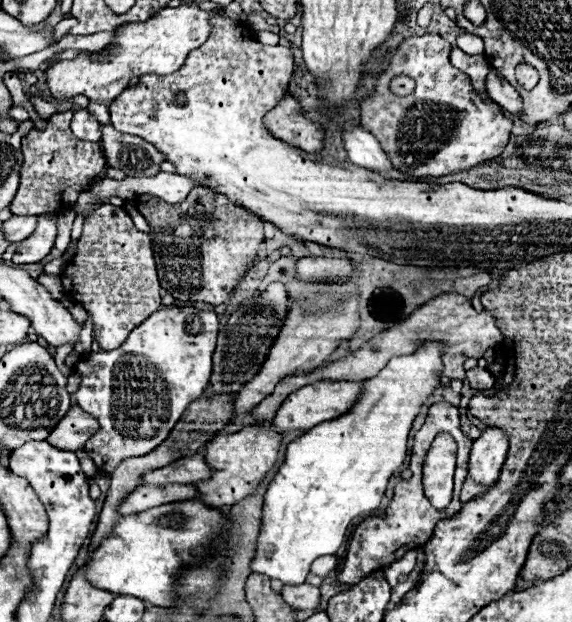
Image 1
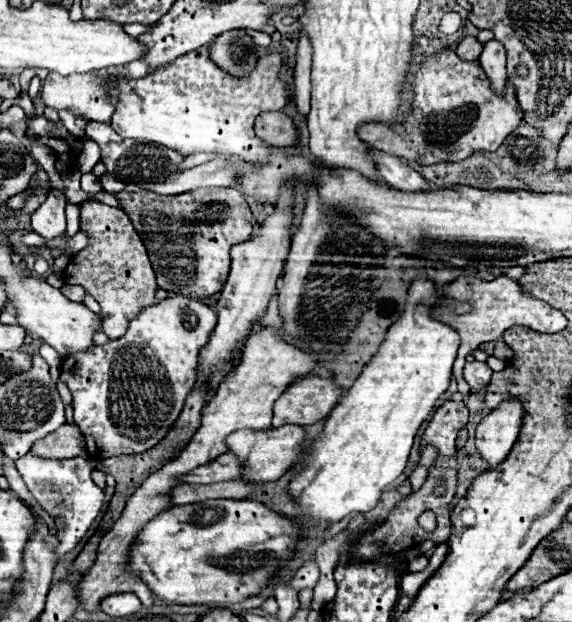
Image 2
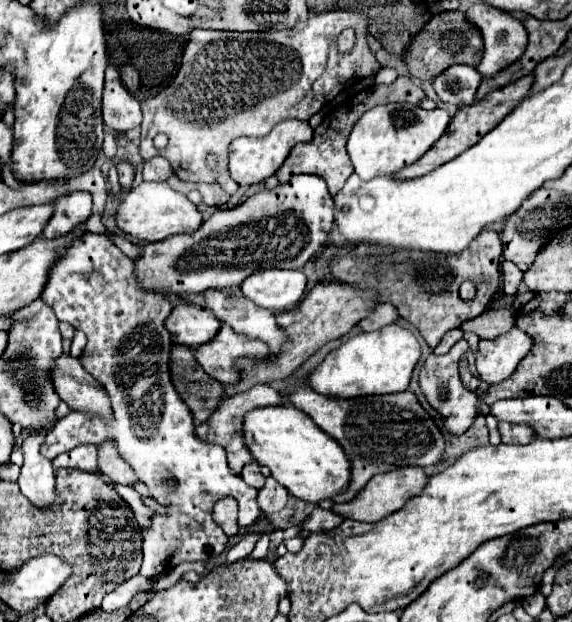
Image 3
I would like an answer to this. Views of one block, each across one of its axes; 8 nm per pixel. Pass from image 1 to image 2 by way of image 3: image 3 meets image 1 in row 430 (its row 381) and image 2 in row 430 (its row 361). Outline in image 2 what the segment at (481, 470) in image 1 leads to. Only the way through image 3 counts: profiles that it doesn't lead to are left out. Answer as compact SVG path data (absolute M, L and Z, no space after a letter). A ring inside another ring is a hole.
M518 398L500 402L476 428L476 446L490 468L500 464L520 436L524 404Z

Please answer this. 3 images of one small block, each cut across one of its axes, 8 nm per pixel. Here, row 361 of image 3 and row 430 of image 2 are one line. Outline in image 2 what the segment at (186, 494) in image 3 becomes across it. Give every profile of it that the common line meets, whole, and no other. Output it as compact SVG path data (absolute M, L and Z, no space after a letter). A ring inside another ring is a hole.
M168 296L148 308L144 308L136 318L130 320L128 330L122 338L110 340L104 346L94 346L88 352L64 358L60 380L72 392L74 422L86 438L86 450L92 458L110 458L120 454L142 454L154 448L172 428L178 418L186 396L194 388L198 354L208 342L212 328L216 326L216 314L210 306L188 296Z

